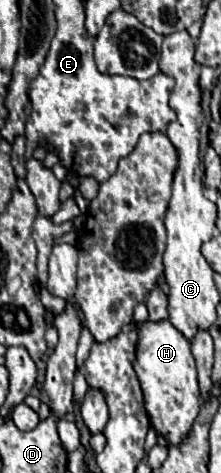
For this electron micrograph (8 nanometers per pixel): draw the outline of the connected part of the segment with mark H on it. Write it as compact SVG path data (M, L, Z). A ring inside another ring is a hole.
M168 320L142 322L138 330L134 370L142 384L144 404L152 428L158 434L162 434L168 440L168 444L182 442L200 410L198 376L188 338L180 330L174 330L174 326L170 326Z

